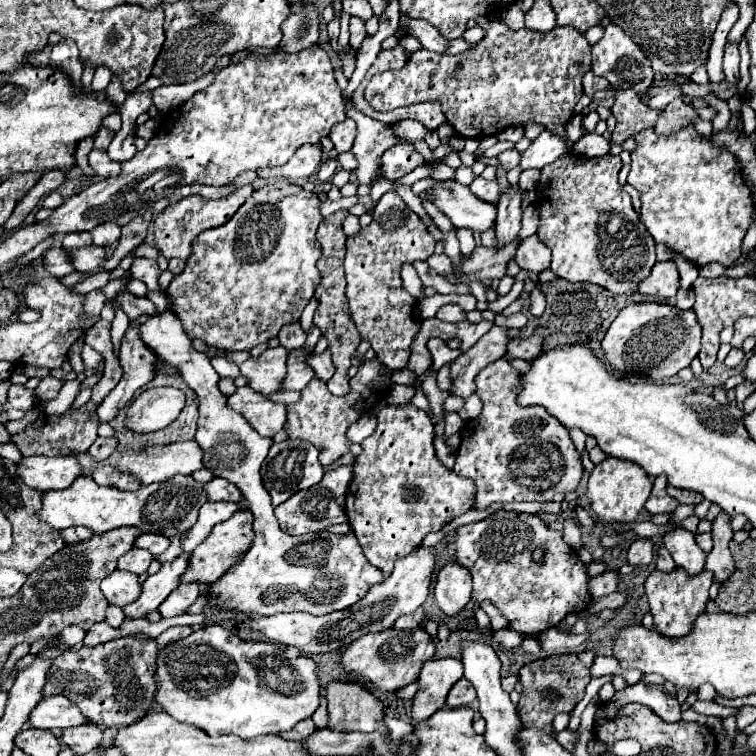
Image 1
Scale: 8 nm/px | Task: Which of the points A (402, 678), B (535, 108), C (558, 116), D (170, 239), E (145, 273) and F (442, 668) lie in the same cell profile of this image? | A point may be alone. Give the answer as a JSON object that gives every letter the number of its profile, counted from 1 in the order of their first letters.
{"A":1,"B":2,"C":2,"D":3,"E":4,"F":5}

